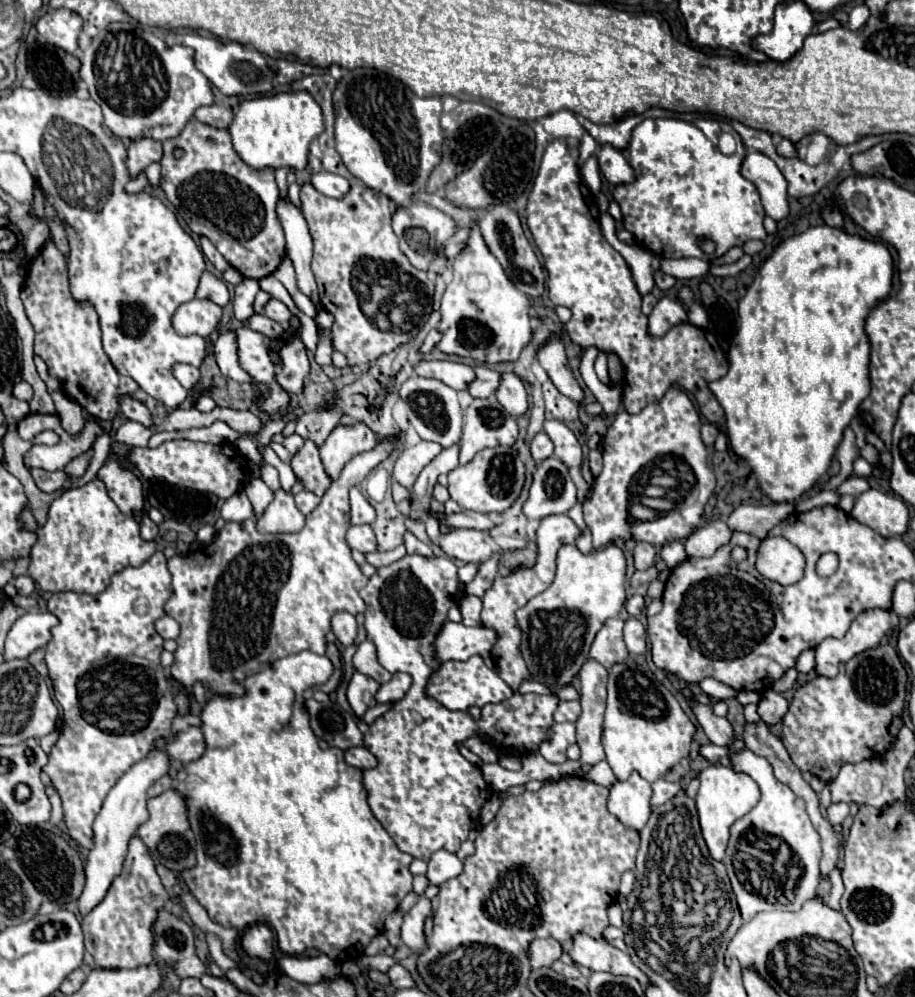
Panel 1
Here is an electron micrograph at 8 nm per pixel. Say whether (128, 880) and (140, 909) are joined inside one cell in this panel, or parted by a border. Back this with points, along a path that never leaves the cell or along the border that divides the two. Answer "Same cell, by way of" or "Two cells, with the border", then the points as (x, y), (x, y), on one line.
Same cell, by way of (140, 894), (145, 904)

